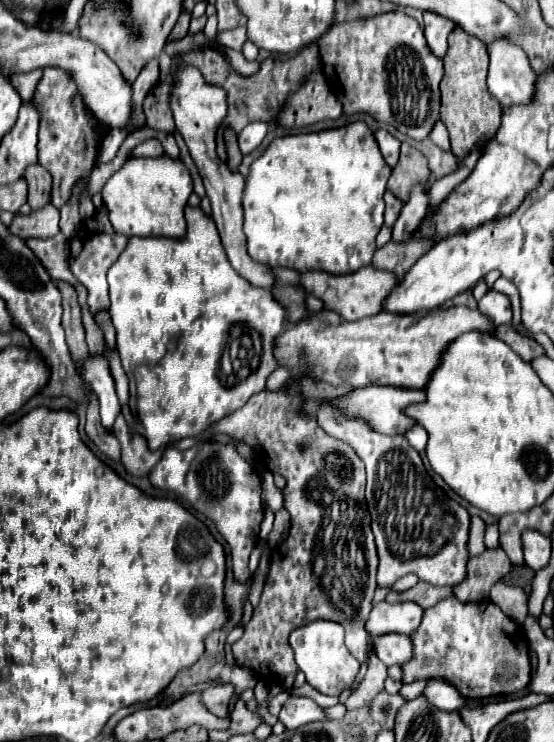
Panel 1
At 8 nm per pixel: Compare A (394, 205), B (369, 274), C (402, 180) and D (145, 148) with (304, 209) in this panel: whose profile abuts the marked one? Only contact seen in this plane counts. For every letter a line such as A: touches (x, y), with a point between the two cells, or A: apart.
A: touches (384, 206)
B: touches (335, 272)
C: touches (388, 178)
D: apart

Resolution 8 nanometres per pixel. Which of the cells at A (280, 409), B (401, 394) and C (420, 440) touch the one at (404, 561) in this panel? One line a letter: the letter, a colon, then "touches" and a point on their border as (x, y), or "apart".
A: touches (364, 489)
B: touches (363, 418)
C: touches (411, 445)

